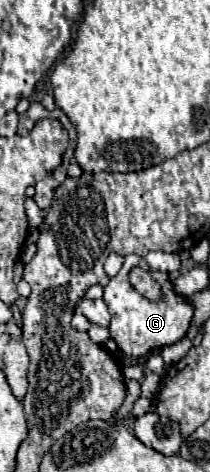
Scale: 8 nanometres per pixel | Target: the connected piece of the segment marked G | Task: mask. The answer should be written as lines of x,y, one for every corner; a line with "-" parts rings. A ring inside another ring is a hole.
128,255
124,259
124,265
118,271
118,275
114,279
110,279
110,283
104,287
104,301
106,301
108,311
112,315
110,337
116,341
118,349
126,357
134,357
134,359
136,357
146,357
152,349
166,347
166,345
172,345
172,343
184,339
186,337
186,331
190,327
192,315
194,315
192,303
174,291
174,285
170,281
168,273
150,269
148,263
144,261
144,257
140,257
140,255
-
136,265
142,267
142,269
146,269
146,271
150,271
150,275
162,285
162,291
164,291
162,301
152,303
152,301
144,299
140,293
136,293
132,289
132,285
128,283
128,271
132,267
136,267

